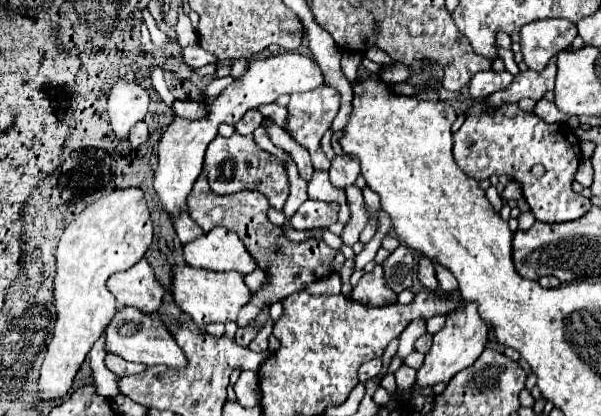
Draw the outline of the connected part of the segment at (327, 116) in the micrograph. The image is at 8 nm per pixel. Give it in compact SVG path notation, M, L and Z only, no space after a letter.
M321 86L321 88L315 88L311 92L303 92L303 94L291 94L291 100L289 100L289 106L287 106L287 110L289 110L287 128L291 130L291 136L301 146L305 146L309 150L315 170L329 170L329 158L321 150L321 138L331 128L331 122L337 116L339 106L341 106L339 92L331 86Z

